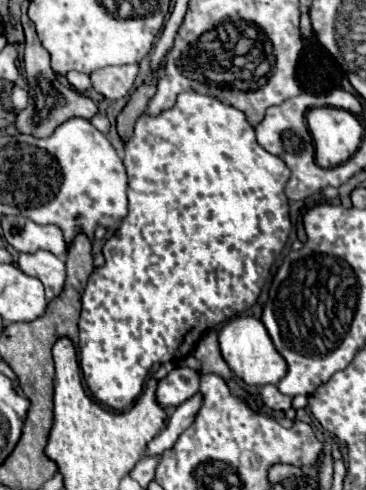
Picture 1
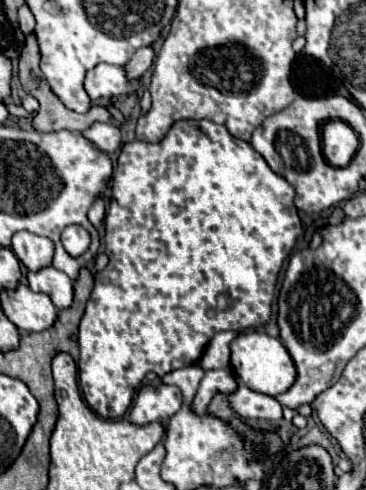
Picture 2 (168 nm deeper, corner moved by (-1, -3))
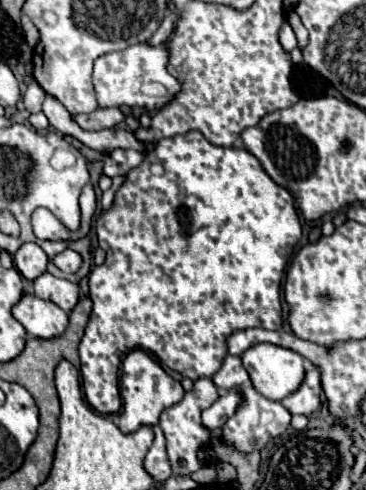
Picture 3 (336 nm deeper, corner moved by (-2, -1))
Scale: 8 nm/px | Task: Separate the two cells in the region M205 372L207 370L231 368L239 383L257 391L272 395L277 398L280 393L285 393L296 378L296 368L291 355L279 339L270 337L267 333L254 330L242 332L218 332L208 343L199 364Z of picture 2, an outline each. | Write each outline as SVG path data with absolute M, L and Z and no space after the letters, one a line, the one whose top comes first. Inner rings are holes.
M257 329L238 332L238 335L231 341L230 368L239 383L243 383L253 391L276 398L280 393L285 393L296 378L293 359L284 347L284 343Z
M235 331L218 332L208 343L198 365L207 370L230 368L230 343L238 335Z

